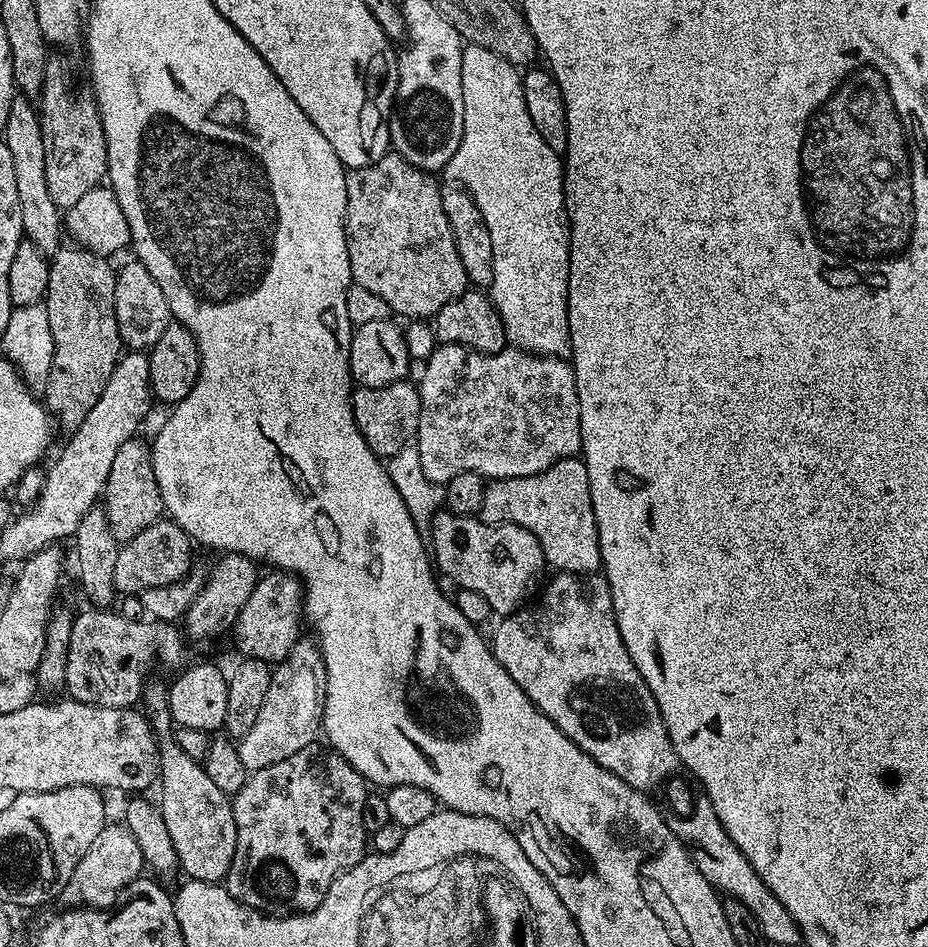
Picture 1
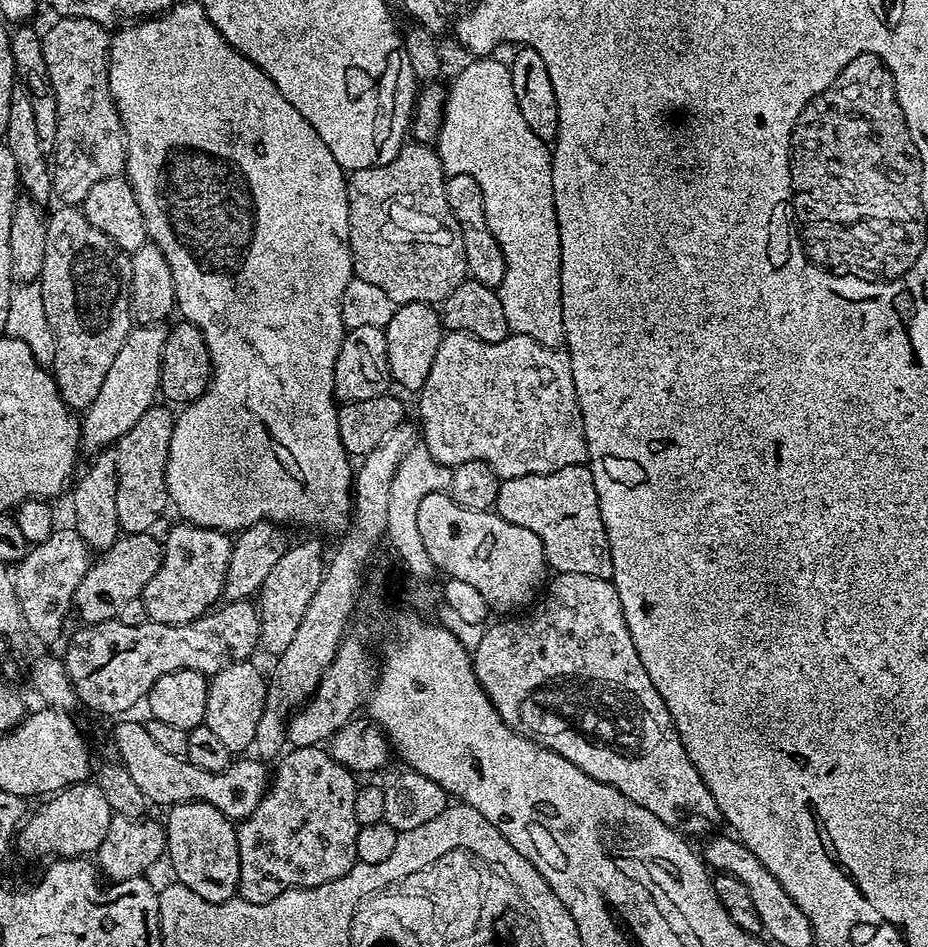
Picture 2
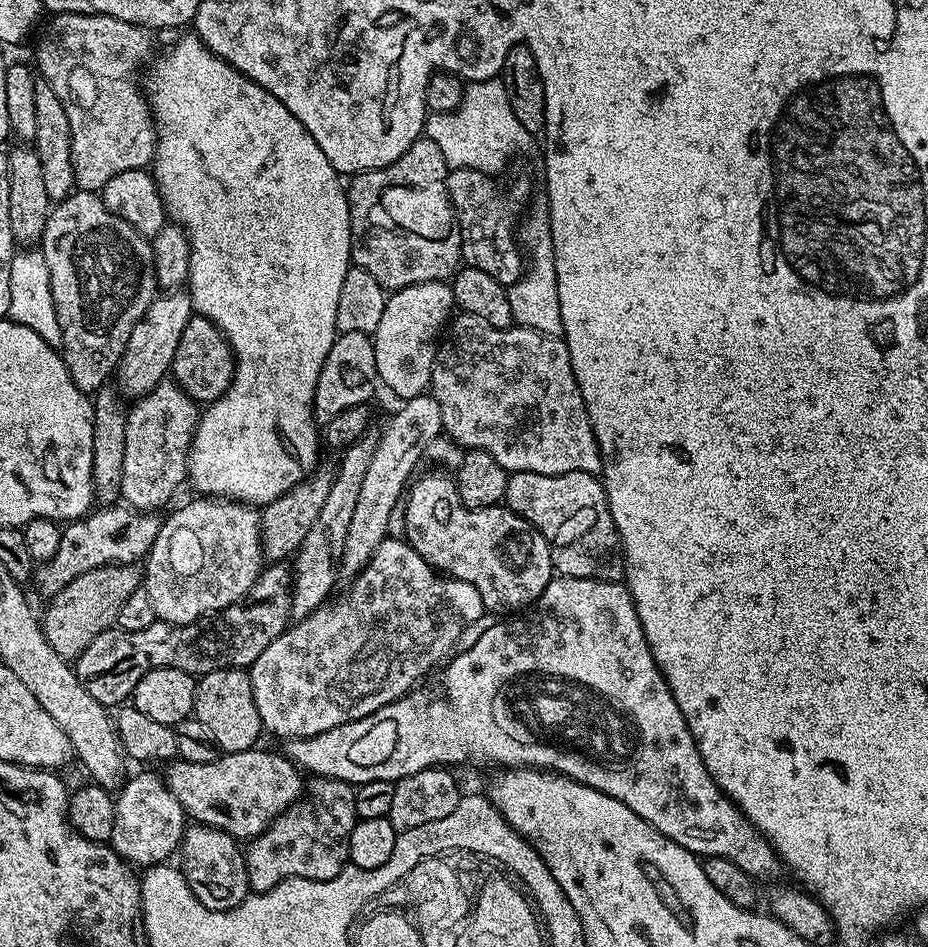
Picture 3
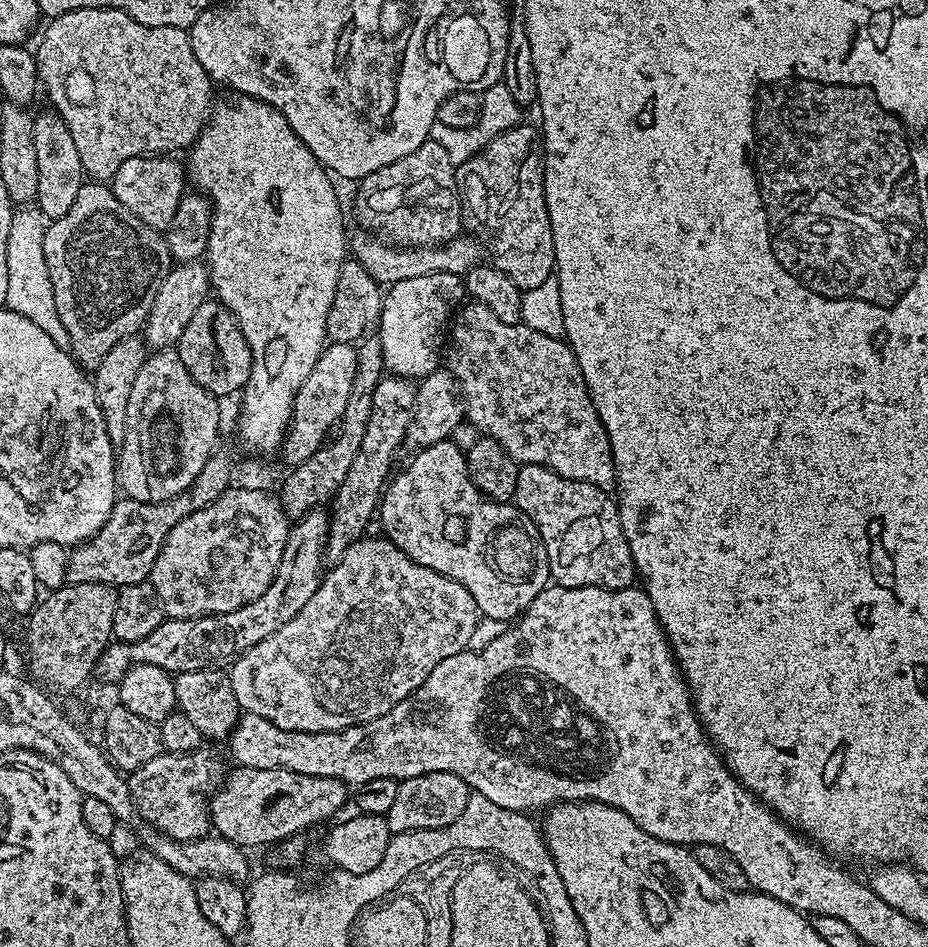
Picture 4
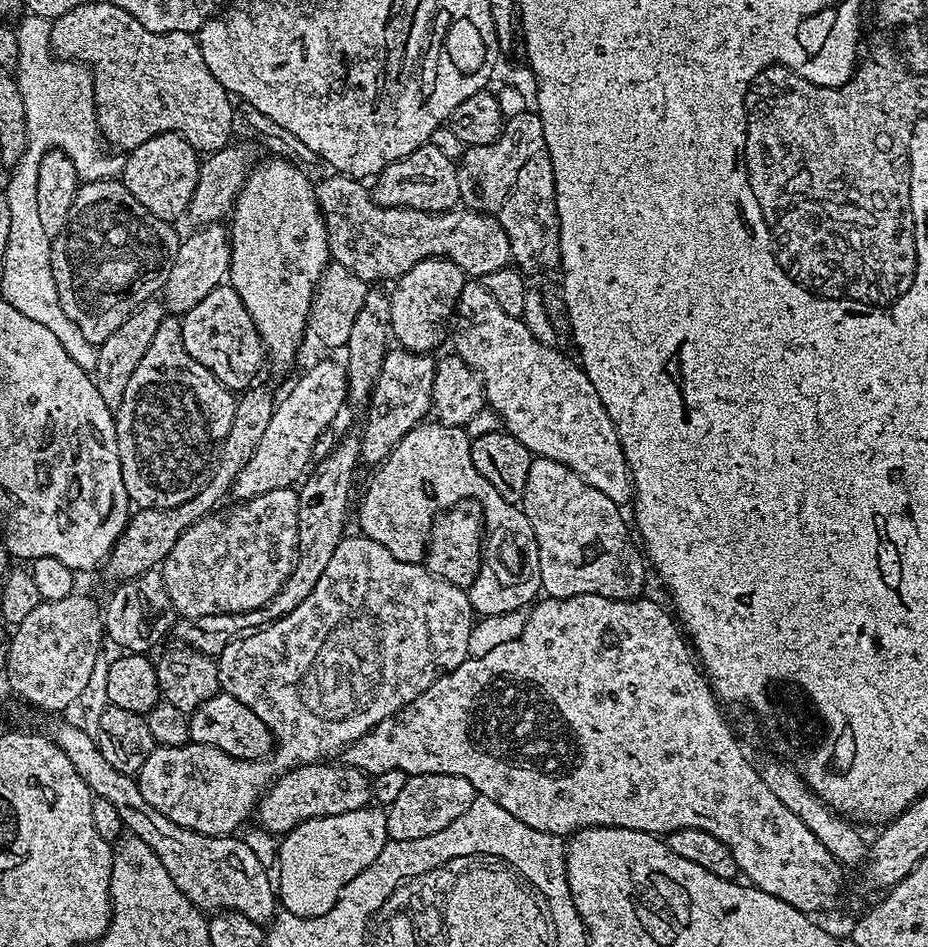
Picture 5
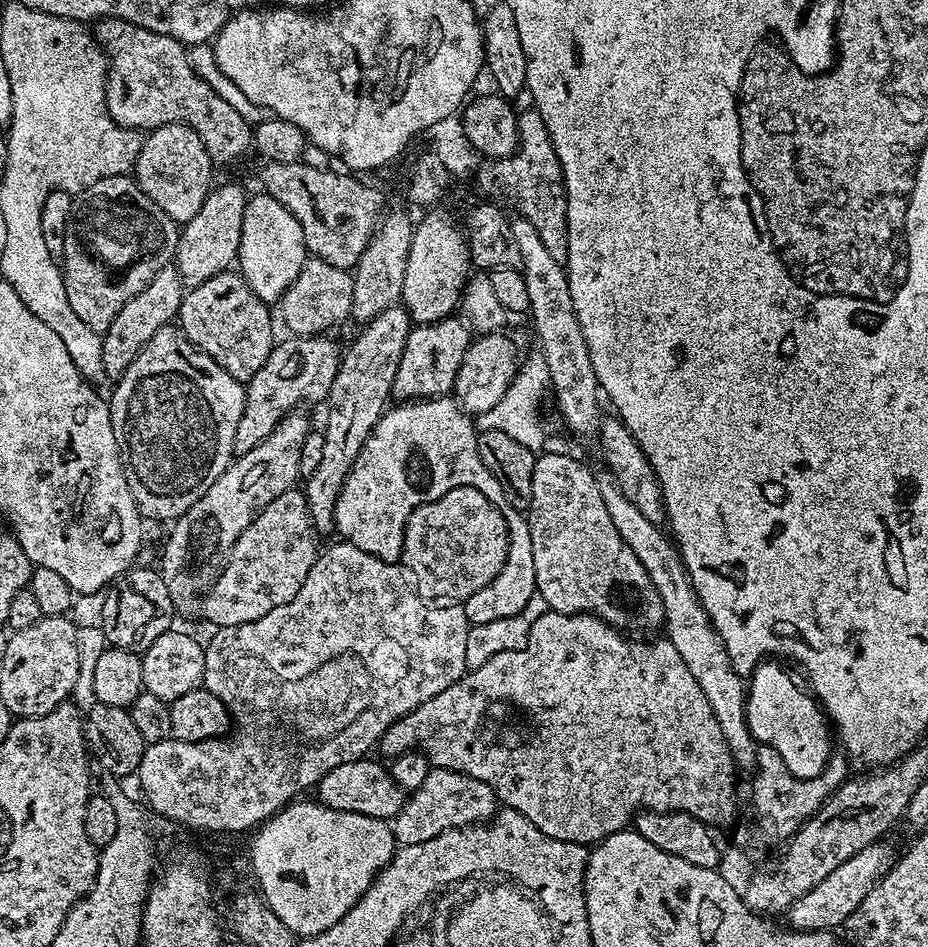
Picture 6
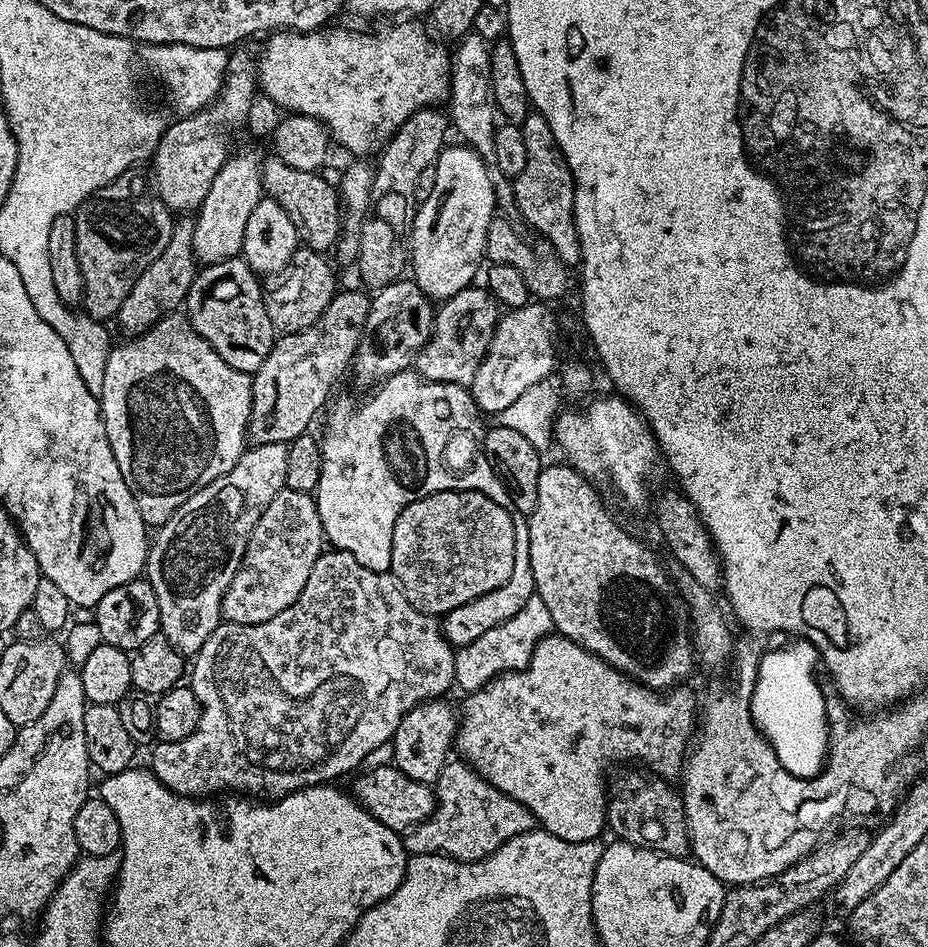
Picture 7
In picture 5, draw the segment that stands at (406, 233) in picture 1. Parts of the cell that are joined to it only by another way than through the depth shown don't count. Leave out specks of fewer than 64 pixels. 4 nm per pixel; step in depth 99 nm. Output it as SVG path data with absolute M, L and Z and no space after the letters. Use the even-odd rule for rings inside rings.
M431 142L381 170L374 180L374 195L386 208L413 208L423 212L451 212L461 203L457 161Z

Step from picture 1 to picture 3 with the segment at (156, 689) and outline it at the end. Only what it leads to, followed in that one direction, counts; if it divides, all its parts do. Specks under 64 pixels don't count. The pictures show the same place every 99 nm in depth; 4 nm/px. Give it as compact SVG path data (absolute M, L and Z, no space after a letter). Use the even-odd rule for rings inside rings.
M189 823L185 827L184 837L180 839L179 856L179 867L194 898L198 898L202 906L225 912L238 906L250 895L244 852L241 845L230 834L205 824Z

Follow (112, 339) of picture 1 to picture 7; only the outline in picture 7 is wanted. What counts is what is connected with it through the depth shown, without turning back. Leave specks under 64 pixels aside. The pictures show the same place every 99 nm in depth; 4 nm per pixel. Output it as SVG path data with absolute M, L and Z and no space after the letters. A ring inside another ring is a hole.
M132 170L114 178L88 197L74 215L78 238L78 262L82 266L84 299L82 308L94 320L108 322L126 302L126 294L140 277L140 272L170 242L173 213L156 195L153 185Z

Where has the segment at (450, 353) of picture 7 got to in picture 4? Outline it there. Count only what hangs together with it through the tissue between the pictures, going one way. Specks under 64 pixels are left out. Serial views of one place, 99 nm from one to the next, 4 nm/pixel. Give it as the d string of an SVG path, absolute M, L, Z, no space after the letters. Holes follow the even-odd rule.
M385 375L378 382L374 390L374 398L370 406L370 422L366 422L366 434L362 438L362 447L358 454L354 454L354 463L350 465L350 470L346 473L346 478L342 478L342 486L338 486L335 496L330 501L330 511L328 512L328 535L324 542L324 558L329 565L337 564L346 554L346 550L355 540L361 539L368 528L368 523L373 523L380 507L382 489L390 479L392 458L396 450L400 450L404 443L406 426L410 426L410 414L414 410L414 398L416 397L416 384L410 380L403 380L401 376Z

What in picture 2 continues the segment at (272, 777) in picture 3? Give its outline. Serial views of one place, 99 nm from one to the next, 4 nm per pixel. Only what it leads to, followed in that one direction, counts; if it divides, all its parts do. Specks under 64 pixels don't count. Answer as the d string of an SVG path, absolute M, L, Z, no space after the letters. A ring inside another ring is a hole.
M132 718L119 721L121 724L113 730L112 740L116 743L117 754L120 755L117 756L119 763L124 765L130 778L134 778L134 786L138 786L138 790L142 790L144 797L153 805L171 806L201 800L222 810L222 814L226 814L229 820L239 822L256 809L258 802L262 802L270 783L270 768L265 761L259 758L236 758L224 772L211 773L210 770L192 765L185 757L162 750L162 746L158 746L158 742L150 738L143 723L128 719Z

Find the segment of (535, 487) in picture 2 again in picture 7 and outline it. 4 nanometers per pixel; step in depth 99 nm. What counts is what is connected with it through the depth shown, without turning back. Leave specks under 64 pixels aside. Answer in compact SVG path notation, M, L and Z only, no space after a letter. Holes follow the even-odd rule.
M567 462L561 464L552 464L541 467L538 474L538 502L534 502L534 510L528 517L528 549L530 550L530 570L534 574L535 595L546 602L546 610L550 610L553 629L559 635L570 638L578 642L586 650L593 652L598 658L611 666L617 668L619 672L635 680L637 684L645 684L648 688L657 690L667 690L677 687L692 672L692 664L697 663L696 649L692 647L692 637L690 635L690 621L686 611L686 605L683 596L676 591L675 583L667 567L660 565L660 560L652 556L652 552L640 540L635 540L614 517L608 513L606 505L600 501L600 496L595 492L593 481L588 480L579 470L573 468Z

